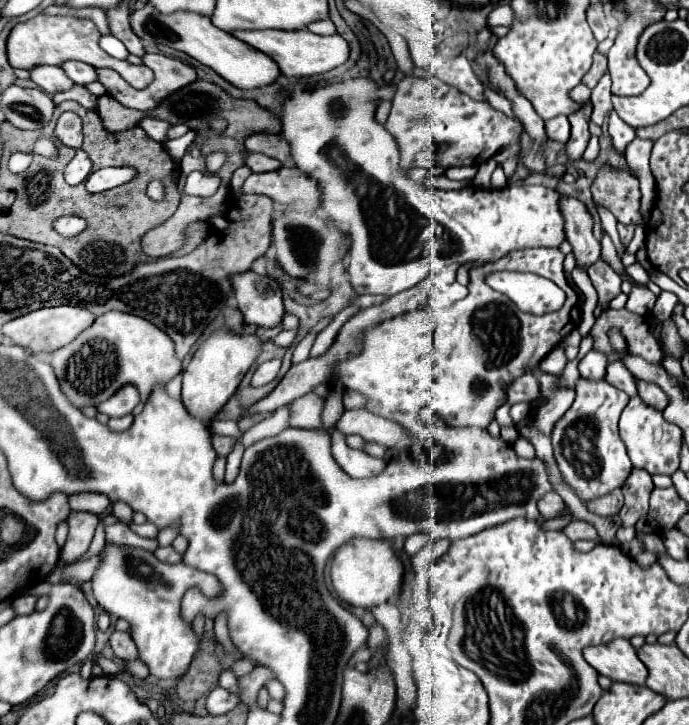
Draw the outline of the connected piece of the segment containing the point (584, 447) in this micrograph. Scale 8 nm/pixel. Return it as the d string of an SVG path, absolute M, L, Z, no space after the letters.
M579 378L577 382L577 398L573 406L565 412L551 432L551 442L555 450L557 466L563 474L563 480L571 486L571 490L579 496L581 502L591 502L609 494L615 488L621 488L629 478L633 468L629 454L625 452L625 444L619 436L619 416L627 406L629 397L623 391L609 386L605 380L593 382Z

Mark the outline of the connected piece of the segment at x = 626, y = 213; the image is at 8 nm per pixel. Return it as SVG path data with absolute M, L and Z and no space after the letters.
M605 164L597 172L595 182L591 184L591 192L593 200L611 210L617 222L635 226L643 222L643 216L639 212L639 200L641 200L639 180L635 176Z

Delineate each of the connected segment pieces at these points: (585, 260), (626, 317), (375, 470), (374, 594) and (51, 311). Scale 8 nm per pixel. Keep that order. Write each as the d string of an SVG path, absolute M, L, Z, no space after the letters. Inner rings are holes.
M563 196L561 200L561 212L565 216L565 234L567 242L573 246L575 264L587 270L601 258L601 244L591 232L593 228L591 214L587 212L583 202L567 196Z
M603 310L591 328L593 350L603 352L609 362L619 360L619 354L613 350L609 342L609 330L617 328L627 342L627 352L633 356L641 356L647 362L661 360L661 348L655 336L649 332L649 318L629 312L629 310Z
M335 427L328 429L331 436L331 452L337 464L351 476L351 478L371 478L383 472L385 462L379 458L369 456L363 450L353 450L347 446L345 436Z
M353 538L337 548L331 562L331 584L341 600L351 606L373 608L387 600L397 600L403 580L403 564L391 550L389 540Z
M55 306L55 308L41 308L35 312L29 312L25 316L19 316L3 326L3 334L11 338L13 344L31 350L33 354L43 354L43 352L55 352L57 348L63 348L71 340L75 340L81 330L89 328L93 324L95 316L93 312L77 306Z

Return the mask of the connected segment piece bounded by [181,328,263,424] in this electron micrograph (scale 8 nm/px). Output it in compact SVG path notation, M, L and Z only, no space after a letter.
M227 328L213 332L195 352L191 364L183 372L183 388L181 388L181 402L185 410L199 422L211 424L214 416L227 403L231 395L237 390L240 381L249 370L249 366L259 356L263 342L257 336L237 336L231 334Z

